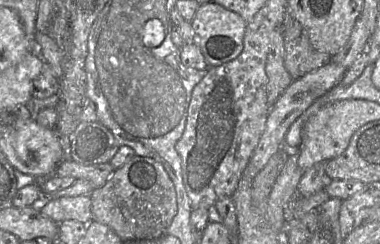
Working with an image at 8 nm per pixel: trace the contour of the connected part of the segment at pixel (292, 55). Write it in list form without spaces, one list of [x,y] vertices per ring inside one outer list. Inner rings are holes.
[[[295,20],[293,26],[285,31],[283,35],[285,43],[285,68],[294,80],[331,61],[329,54],[320,52],[312,46],[308,32],[298,21]]]

